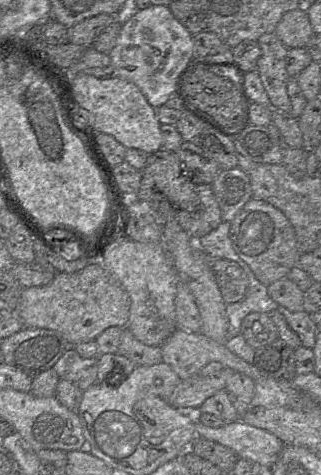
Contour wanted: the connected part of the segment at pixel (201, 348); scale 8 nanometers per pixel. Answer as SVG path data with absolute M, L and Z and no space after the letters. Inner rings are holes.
M177 327L172 335L161 345L162 361L168 364L179 376L181 380L189 379L199 375L201 369L210 362L219 362L224 368L230 368L235 372L243 373L251 379L258 380L264 376L253 363L248 363L242 358L232 353L225 344L216 342L204 335L201 331L188 332Z

